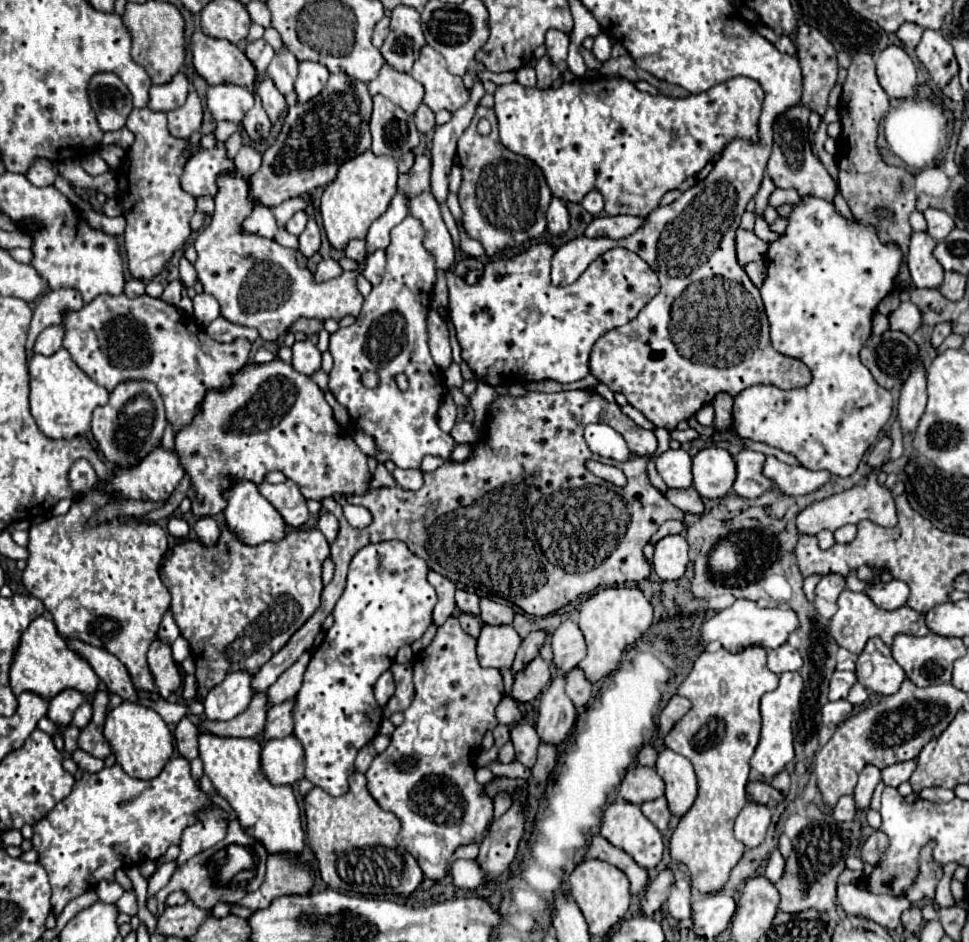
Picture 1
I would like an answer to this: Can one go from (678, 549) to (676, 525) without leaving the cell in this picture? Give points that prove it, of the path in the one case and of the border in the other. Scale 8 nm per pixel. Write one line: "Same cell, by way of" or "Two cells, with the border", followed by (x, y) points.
Two cells, with the border (655, 545), (663, 537), (670, 535), (675, 536), (676, 534), (683, 534)

